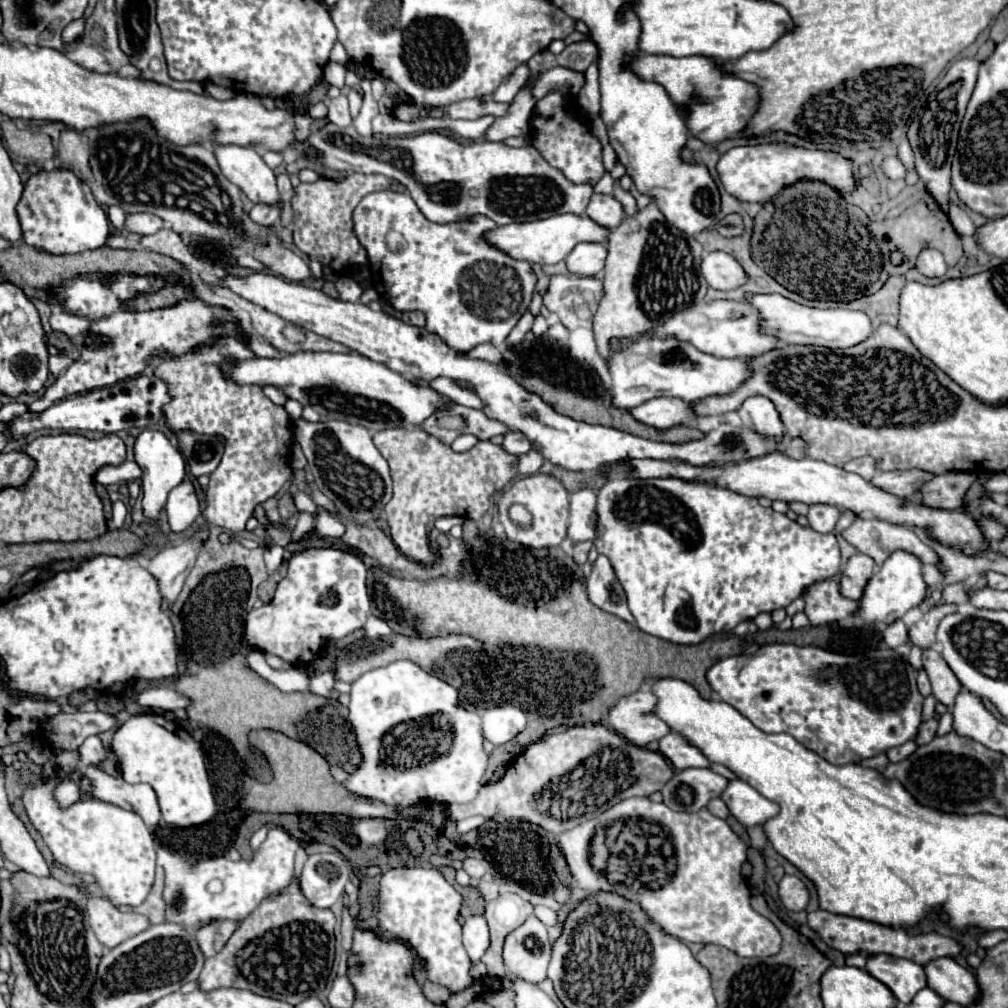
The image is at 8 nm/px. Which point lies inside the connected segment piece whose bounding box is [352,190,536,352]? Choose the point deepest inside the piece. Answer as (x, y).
(471, 293)

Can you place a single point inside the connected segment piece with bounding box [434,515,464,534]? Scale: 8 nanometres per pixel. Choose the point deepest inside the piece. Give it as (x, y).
(444, 524)

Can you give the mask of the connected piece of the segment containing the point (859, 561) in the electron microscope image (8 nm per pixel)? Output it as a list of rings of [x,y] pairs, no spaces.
[[[854,554],[846,568],[840,572],[842,580],[840,580],[840,592],[850,598],[850,600],[860,600],[864,596],[864,588],[868,584],[868,580],[874,574],[874,560],[866,554]]]

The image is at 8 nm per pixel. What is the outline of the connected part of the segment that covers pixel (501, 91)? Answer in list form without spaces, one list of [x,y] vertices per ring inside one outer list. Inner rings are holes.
[[[526,64],[518,66],[518,68],[500,84],[500,88],[492,94],[492,100],[494,100],[494,102],[512,102],[512,98],[514,98],[516,92],[524,86],[524,82],[528,80],[528,76],[530,76],[528,66],[526,66]]]

